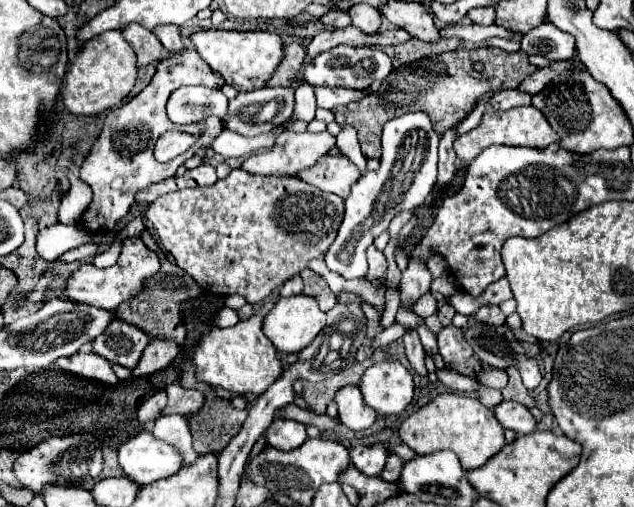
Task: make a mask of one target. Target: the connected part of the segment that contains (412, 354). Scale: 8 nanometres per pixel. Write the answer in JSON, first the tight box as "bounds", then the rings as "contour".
{"bounds":[402,328,428,378],"contour":[[[412,328],[412,330],[402,338],[402,342],[404,342],[404,346],[406,346],[406,358],[408,358],[410,366],[414,368],[414,372],[416,372],[418,376],[426,378],[426,376],[428,376],[428,370],[426,370],[426,366],[424,366],[426,352],[424,352],[424,348],[422,348],[422,344],[420,344],[420,338],[418,338],[416,330]]]}

